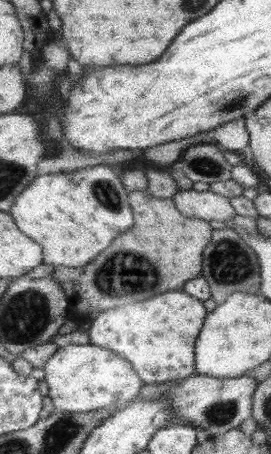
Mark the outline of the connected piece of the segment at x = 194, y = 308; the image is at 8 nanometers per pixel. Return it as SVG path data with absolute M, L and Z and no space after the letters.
M169 291L149 301L101 312L89 329L90 344L115 349L134 365L143 381L165 386L196 373L196 344L209 314L199 298L186 291Z

